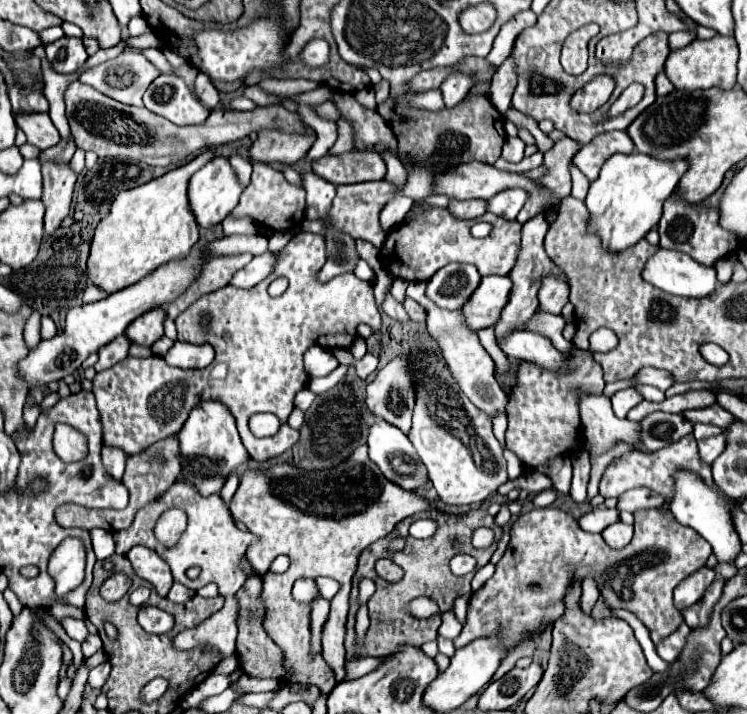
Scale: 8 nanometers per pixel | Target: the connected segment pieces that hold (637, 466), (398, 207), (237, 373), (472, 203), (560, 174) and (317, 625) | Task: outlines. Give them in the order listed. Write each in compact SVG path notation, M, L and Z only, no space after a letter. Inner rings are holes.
M686 435L686 437L682 437L680 441L676 441L676 443L668 445L668 447L664 447L664 449L656 451L656 453L634 451L634 453L630 453L630 455L624 455L622 459L614 461L614 463L606 469L606 473L604 473L602 481L600 481L600 495L602 495L602 497L620 497L620 495L622 495L624 491L628 491L628 489L646 487L646 489L652 489L652 491L656 491L658 495L662 495L662 497L666 499L664 505L658 507L658 509L660 509L660 511L668 511L668 509L670 509L670 503L672 503L672 499L674 499L674 473L680 471L680 469L686 469L686 471L692 471L692 473L700 475L702 481L704 481L706 485L710 485L710 489L716 489L716 491L718 491L718 487L714 487L714 483L712 483L714 479L710 479L710 465L702 463L702 459L700 459L700 455L698 455L698 445L696 445L694 435Z
M396 195L396 197L382 209L382 213L380 213L380 225L384 227L384 231L390 231L390 229L398 227L398 225L404 221L406 213L410 211L412 203L414 203L412 199L402 197L402 195Z
M296 233L290 243L280 251L280 259L276 263L276 269L256 287L252 289L236 289L232 285L226 285L210 295L202 295L202 299L194 301L176 321L192 321L192 343L202 345L210 343L216 351L214 363L206 369L194 369L184 371L178 367L172 367L162 357L126 357L122 363L116 363L114 367L98 373L94 377L94 395L96 395L96 407L100 411L102 427L104 427L104 445L120 447L126 455L134 455L150 447L152 443L166 439L168 435L174 435L182 429L188 411L194 407L194 403L202 400L218 400L226 403L226 407L236 417L238 433L242 437L242 443L252 459L266 461L272 457L282 455L298 441L298 431L288 425L288 415L294 409L294 395L304 389L308 380L307 373L302 367L302 355L308 347L322 345L326 349L350 349L352 343L358 339L358 323L366 323L374 329L374 333L380 333L382 319L378 309L374 307L374 295L372 295L372 283L360 281L356 275L338 275L330 279L328 283L318 283L316 273L326 263L326 243L320 235L314 233ZM286 277L290 281L284 295L272 299L268 295L268 285L278 279ZM208 313L212 317L210 331L202 331L200 327L200 315ZM254 413L274 413L280 419L280 429L276 435L266 439L256 439L248 429L248 419Z
M468 199L468 201L452 201L448 205L448 209L458 217L458 219L476 219L476 217L482 217L488 207L486 207L486 201L482 199Z
M562 137L560 141L556 141L554 147L548 153L544 153L544 165L548 167L548 173L536 181L542 183L542 187L554 191L554 195L568 197L572 187L570 163L572 163L572 157L578 153L578 149L580 145L570 137Z
M316 595L314 599L312 599L312 635L314 635L314 641L312 641L312 647L314 647L314 651L318 651L320 653L320 633L322 633L322 625L324 625L324 621L326 621L326 617L328 617L328 609L330 609L330 601L326 601L322 595Z

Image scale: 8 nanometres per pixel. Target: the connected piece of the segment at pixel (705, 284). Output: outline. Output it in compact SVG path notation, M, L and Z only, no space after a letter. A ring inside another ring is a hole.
M660 249L652 255L642 277L654 287L680 297L706 297L716 291L716 269L696 263L692 257Z

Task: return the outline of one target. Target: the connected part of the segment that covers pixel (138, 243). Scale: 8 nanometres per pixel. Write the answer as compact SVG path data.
M208 149L190 163L176 167L142 187L118 193L110 215L98 223L92 239L88 277L94 285L108 293L116 293L142 281L146 275L154 273L154 269L166 265L168 261L180 261L190 253L190 249L200 239L200 227L194 213L190 211L188 181L214 157L214 151Z

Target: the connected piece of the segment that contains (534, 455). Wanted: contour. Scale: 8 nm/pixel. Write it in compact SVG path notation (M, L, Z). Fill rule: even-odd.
M578 351L570 357L570 373L556 375L536 367L534 363L520 363L518 383L512 389L514 399L508 401L508 431L506 447L516 453L530 469L544 471L548 459L582 449L582 429L576 403L576 391L600 393L604 389L602 367L588 351Z

